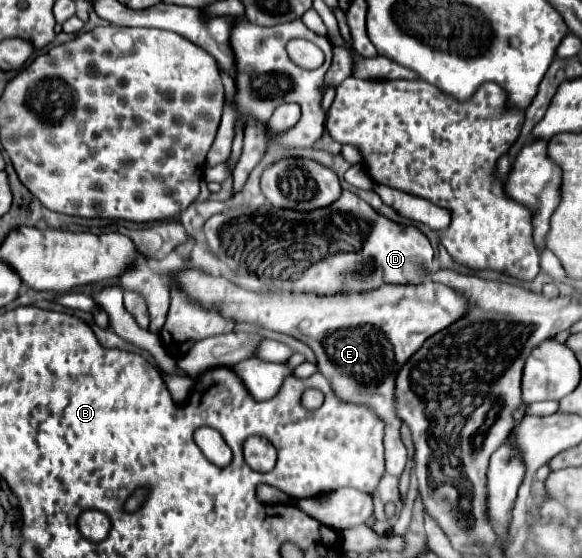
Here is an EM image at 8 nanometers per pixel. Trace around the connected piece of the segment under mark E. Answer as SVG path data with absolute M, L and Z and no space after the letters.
M184 269L178 273L180 285L186 289L186 293L194 299L198 299L202 305L214 305L220 307L220 311L226 317L232 317L236 323L246 321L270 331L286 333L292 335L306 345L312 347L318 359L320 373L332 383L336 395L342 401L348 403L360 403L368 405L378 413L378 417L386 423L386 437L384 437L384 447L386 447L386 471L394 477L400 477L408 459L406 447L402 445L400 439L400 421L396 417L394 409L394 379L400 367L422 347L422 343L436 335L438 331L446 329L448 325L456 323L468 309L468 299L456 293L452 287L436 283L436 281L426 281L420 285L382 285L376 291L370 293L350 293L350 295L330 295L330 297L320 297L314 293L252 293L246 291L232 281L224 277L208 277L206 273L200 273L198 269Z

